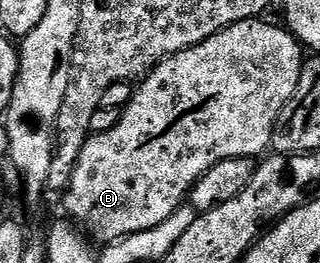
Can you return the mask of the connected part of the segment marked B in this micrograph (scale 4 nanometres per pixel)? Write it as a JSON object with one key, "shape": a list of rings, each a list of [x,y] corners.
{"shape":[[[266,19],[241,21],[222,29],[208,39],[204,39],[204,43],[194,45],[191,49],[185,49],[176,55],[164,58],[159,61],[158,66],[141,78],[140,84],[134,90],[132,99],[126,104],[126,108],[122,110],[116,127],[112,127],[112,131],[95,133],[87,137],[84,147],[80,151],[80,159],[76,159],[76,171],[72,171],[70,188],[64,194],[64,202],[66,201],[67,211],[71,213],[69,216],[95,242],[109,243],[119,241],[128,235],[136,235],[136,231],[148,231],[148,227],[157,227],[160,223],[164,223],[164,219],[168,219],[168,215],[172,215],[172,211],[176,211],[183,205],[187,200],[191,187],[209,169],[216,167],[216,163],[224,163],[224,159],[236,159],[237,157],[258,159],[271,148],[274,129],[278,126],[280,115],[287,103],[292,99],[292,95],[296,91],[296,83],[300,83],[300,71],[304,60],[304,49],[298,38],[289,29],[281,24],[278,25],[269,25]]]}

